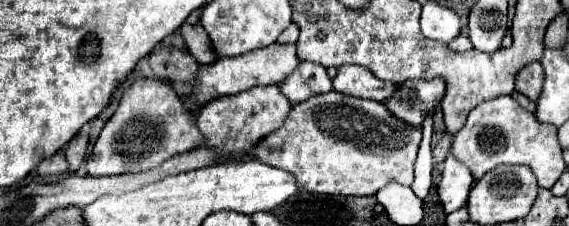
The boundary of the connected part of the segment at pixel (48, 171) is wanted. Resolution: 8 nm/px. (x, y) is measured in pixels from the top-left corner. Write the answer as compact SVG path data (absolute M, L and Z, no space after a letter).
M62 152L54 154L52 158L46 158L46 160L36 168L36 172L38 172L40 176L62 176L66 170L68 170L68 162L66 162L66 158L64 158Z

